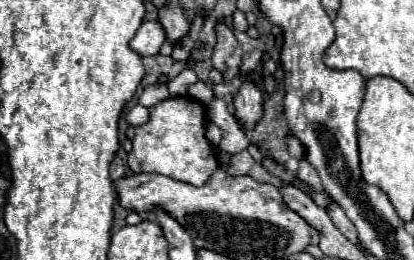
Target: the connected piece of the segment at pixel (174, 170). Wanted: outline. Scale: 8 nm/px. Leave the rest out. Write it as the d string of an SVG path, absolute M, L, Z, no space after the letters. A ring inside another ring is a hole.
M171 97L149 109L151 119L135 127L133 151L127 165L133 173L159 173L185 181L191 185L203 185L217 169L213 147L205 137L205 109L197 99Z

